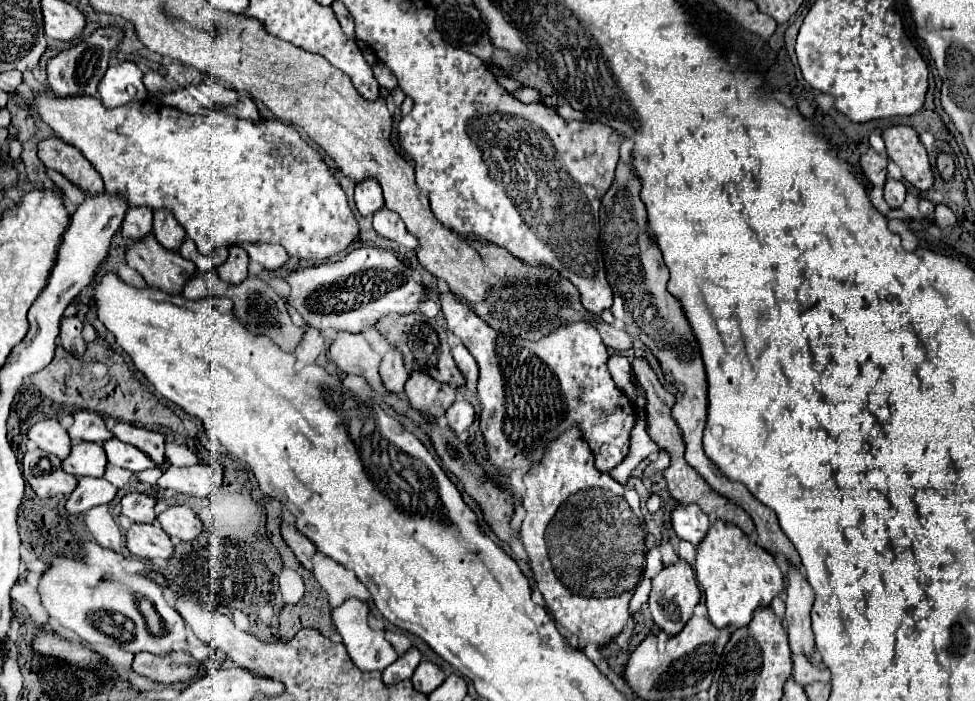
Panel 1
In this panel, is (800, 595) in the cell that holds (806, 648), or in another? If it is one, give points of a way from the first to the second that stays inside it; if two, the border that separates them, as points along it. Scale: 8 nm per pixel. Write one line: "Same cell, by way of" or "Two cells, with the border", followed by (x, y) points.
Same cell, by way of (806, 622)

